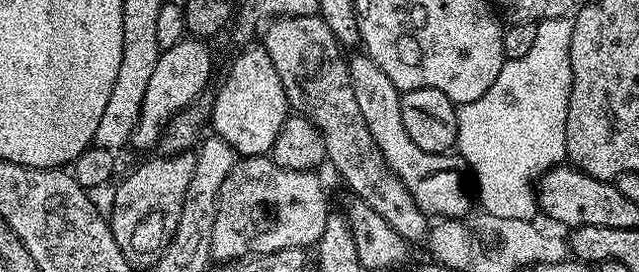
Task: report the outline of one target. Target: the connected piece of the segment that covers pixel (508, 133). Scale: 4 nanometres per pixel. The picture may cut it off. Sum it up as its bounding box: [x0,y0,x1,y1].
[457,17,573,221]

